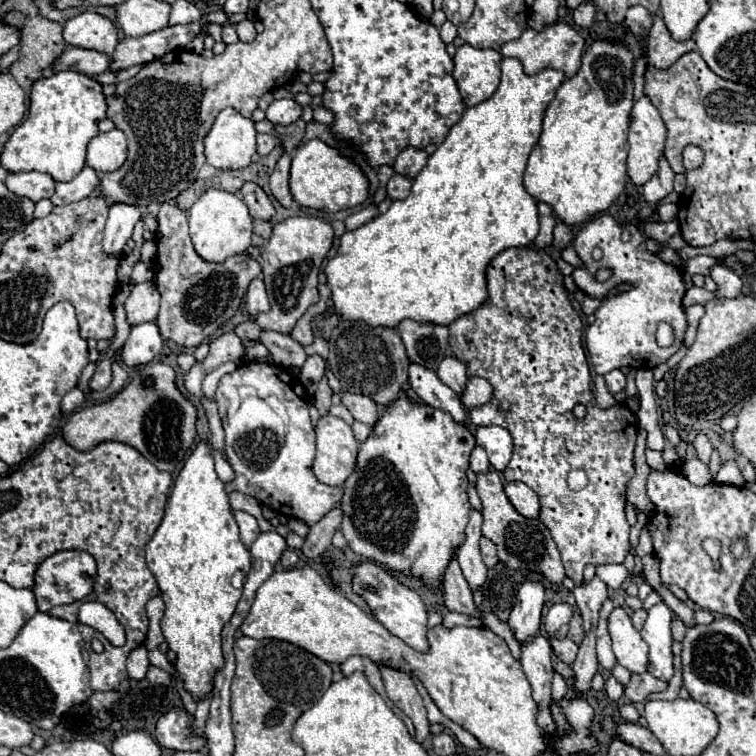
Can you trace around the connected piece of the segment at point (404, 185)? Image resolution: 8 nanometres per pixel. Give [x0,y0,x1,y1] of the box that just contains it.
[386,173,412,201]

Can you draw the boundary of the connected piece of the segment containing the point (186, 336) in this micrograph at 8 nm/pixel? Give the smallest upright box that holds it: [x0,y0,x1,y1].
[156,203,262,347]

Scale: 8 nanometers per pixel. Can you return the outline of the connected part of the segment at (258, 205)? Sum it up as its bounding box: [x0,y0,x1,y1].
[240,183,276,219]

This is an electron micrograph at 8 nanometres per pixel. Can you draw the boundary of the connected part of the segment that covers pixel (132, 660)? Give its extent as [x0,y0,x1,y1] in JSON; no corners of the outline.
[128,645,150,681]

